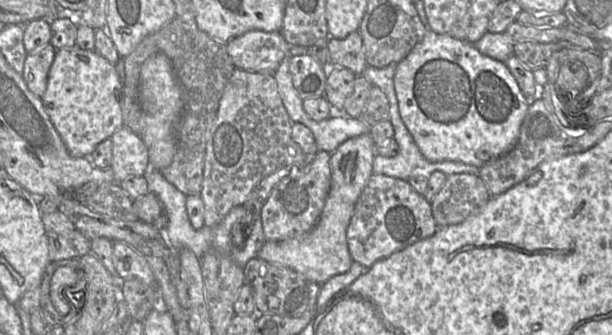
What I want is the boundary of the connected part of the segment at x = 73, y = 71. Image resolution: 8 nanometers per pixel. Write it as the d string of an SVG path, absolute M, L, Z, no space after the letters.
M72 46L56 50L41 100L69 153L89 157L95 148L123 127L122 80L117 67L98 54Z

